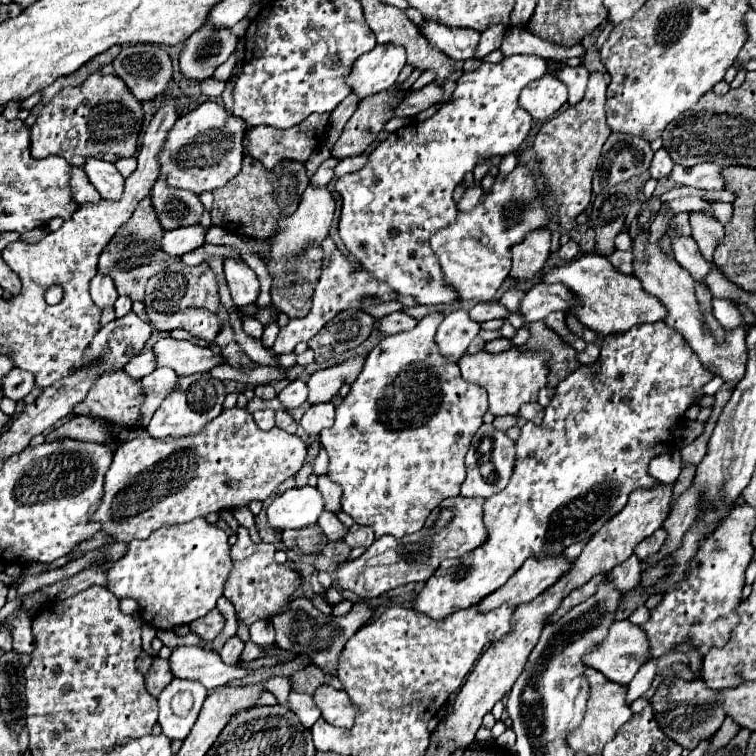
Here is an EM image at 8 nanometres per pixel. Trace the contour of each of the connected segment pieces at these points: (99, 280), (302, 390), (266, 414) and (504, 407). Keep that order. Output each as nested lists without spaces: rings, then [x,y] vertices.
[[[100,273],[90,281],[90,295],[92,295],[92,301],[100,309],[112,307],[114,301],[116,301],[116,297],[118,297],[114,281],[108,275],[100,275]]]
[[[294,379],[290,381],[280,393],[278,393],[278,399],[280,403],[284,405],[284,409],[294,409],[294,407],[300,407],[304,401],[306,401],[306,395],[308,389],[306,389],[306,383],[300,381],[300,379]]]
[[[264,409],[264,411],[256,411],[254,413],[254,421],[262,431],[268,431],[274,427],[274,411],[272,409]]]
[[[512,347],[510,351],[502,351],[502,353],[480,351],[474,355],[464,355],[462,359],[458,359],[458,367],[466,381],[474,381],[482,389],[486,389],[488,401],[490,401],[490,407],[488,407],[490,413],[516,415],[520,405],[536,401],[538,391],[546,387],[546,375],[548,375],[546,357],[548,357],[546,353],[518,351],[516,347]]]

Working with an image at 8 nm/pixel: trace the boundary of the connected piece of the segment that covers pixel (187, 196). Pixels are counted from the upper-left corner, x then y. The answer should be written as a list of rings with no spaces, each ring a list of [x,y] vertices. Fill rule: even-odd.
[[[158,179],[152,189],[152,207],[164,229],[198,225],[204,213],[204,205],[198,195],[186,189],[170,189],[164,179]]]

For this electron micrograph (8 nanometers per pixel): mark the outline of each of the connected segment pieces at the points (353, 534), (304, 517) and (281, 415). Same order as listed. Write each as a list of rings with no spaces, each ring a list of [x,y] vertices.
[[[352,525],[344,537],[344,543],[348,547],[368,547],[372,541],[374,541],[374,531],[362,525]]]
[[[292,487],[278,495],[266,509],[268,525],[274,531],[302,529],[314,525],[320,513],[324,511],[322,495],[316,487]]]
[[[276,411],[276,427],[278,429],[284,429],[288,433],[296,433],[298,423],[286,411]]]

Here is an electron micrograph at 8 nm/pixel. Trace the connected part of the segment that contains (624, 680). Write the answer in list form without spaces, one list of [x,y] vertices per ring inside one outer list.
[[[628,619],[614,621],[610,625],[606,641],[598,649],[594,649],[592,653],[588,653],[584,659],[586,659],[584,663],[588,667],[604,673],[610,681],[614,681],[618,685],[628,685],[632,681],[632,677],[636,675],[636,671],[640,669],[640,665],[650,659],[650,643],[648,643],[646,631],[642,631],[640,625],[634,625]]]

